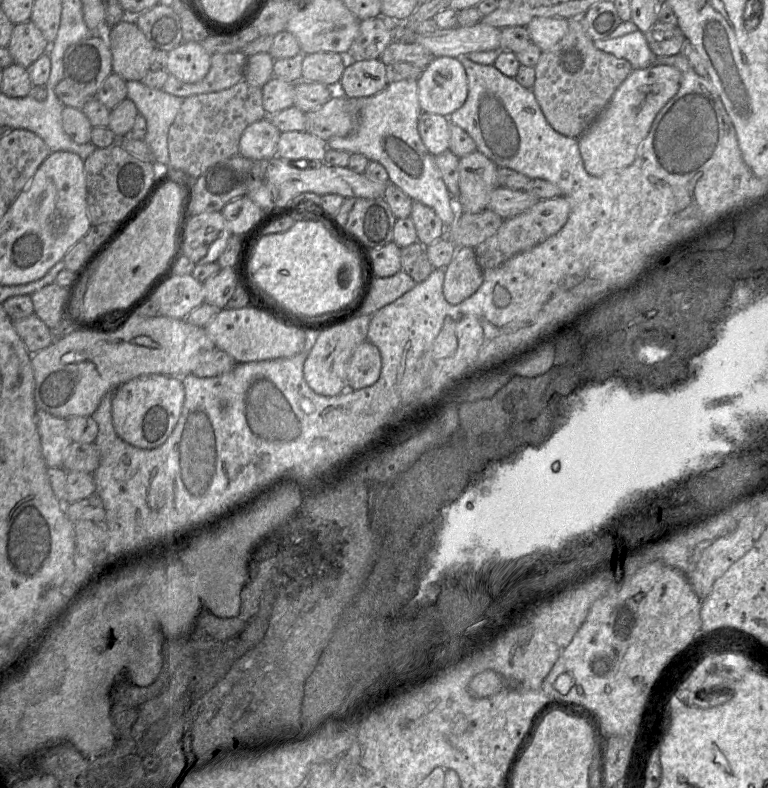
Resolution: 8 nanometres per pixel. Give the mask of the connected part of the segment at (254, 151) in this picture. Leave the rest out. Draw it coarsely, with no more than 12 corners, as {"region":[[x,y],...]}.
{"region":[[268,116],[241,135],[239,155],[276,157],[281,132]]}

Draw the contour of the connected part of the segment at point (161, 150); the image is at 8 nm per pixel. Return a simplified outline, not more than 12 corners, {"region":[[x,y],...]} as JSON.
{"region":[[141,81],[127,98],[147,123],[143,141],[168,166],[168,131],[184,98]]}

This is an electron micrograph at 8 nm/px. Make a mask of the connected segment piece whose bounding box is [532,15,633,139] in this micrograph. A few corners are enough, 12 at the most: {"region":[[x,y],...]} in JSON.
{"region":[[583,15],[542,51],[532,91],[577,139],[632,72],[599,50]]}

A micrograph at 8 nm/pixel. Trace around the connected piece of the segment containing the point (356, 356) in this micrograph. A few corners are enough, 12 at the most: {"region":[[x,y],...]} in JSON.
{"region":[[368,340],[353,352],[346,369],[351,390],[371,386],[381,357]]}

